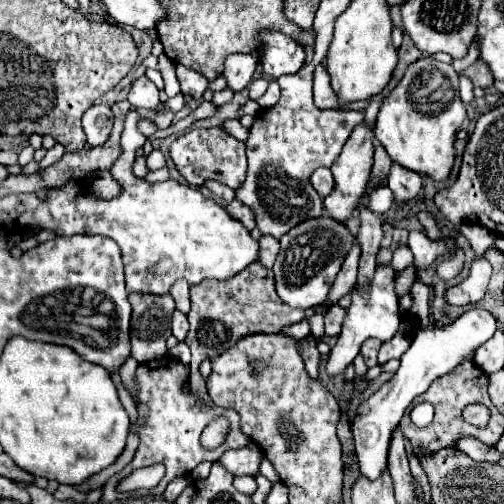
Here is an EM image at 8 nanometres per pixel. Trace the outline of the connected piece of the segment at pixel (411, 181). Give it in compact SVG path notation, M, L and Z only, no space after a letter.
M393 164L389 172L389 188L395 196L395 202L399 206L405 206L417 198L421 190L421 176L417 176L415 172L409 172L407 168L399 168L399 164Z

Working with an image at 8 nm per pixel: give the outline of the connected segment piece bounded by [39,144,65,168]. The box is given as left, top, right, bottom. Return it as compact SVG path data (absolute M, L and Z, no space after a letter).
M55 144L55 148L51 148L51 150L47 150L47 154L45 154L45 158L39 162L39 166L43 166L43 168L49 168L51 164L55 164L61 156L65 154L65 148L61 146L61 144Z

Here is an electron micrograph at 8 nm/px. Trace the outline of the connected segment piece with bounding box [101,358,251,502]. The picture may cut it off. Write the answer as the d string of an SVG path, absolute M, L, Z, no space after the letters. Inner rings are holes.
M161 358L153 360L149 364L139 364L137 368L137 382L139 382L139 392L131 394L135 404L137 404L137 424L131 426L133 432L137 432L141 444L139 450L133 458L131 464L127 464L119 474L115 474L105 486L103 486L103 502L117 502L117 500L129 500L129 498L145 498L145 496L161 496L171 480L177 476L189 474L197 464L201 462L217 462L225 450L233 448L243 448L249 444L249 436L243 434L241 430L241 420L239 414L231 408L221 408L221 406L207 406L199 396L195 396L191 390L183 390L183 384L189 380L189 366L175 360L175 358ZM215 416L227 416L231 422L231 432L227 440L217 448L217 450L203 450L201 448L201 432L203 428L211 422ZM151 464L163 464L167 468L163 480L151 488L151 490L133 490L133 492L119 492L117 486L123 478L127 478L133 470L145 468Z

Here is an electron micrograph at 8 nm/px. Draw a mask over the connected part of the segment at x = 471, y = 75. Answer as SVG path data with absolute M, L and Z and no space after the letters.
M481 58L475 64L471 64L469 68L465 68L461 74L465 74L475 86L481 86L481 88L491 88L493 86L493 74Z

